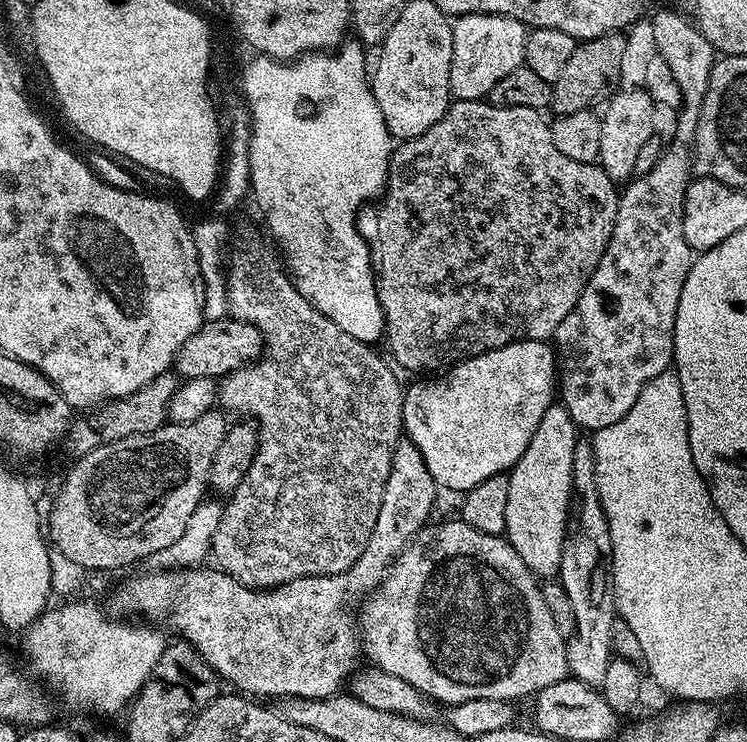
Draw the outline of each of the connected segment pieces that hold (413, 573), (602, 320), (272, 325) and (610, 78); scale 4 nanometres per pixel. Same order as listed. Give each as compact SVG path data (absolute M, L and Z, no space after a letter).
M453 518L437 528L429 527L420 533L402 555L398 557L388 569L388 575L384 577L379 588L371 593L363 601L364 609L360 612L360 624L358 623L358 639L362 645L363 655L369 656L371 663L384 672L394 674L394 678L402 678L402 682L410 682L423 696L433 702L441 700L444 706L455 706L471 700L502 700L505 702L517 702L523 696L535 697L546 686L554 686L562 682L569 675L567 666L566 637L554 626L554 618L550 618L550 606L540 593L541 585L518 556L518 551L508 543L504 536L494 534L482 534L482 530L474 530L464 520Z
M660 12L652 20L652 40L656 43L654 48L655 55L662 57L667 66L670 66L670 71L677 79L678 86L683 92L683 108L675 113L676 119L676 140L680 144L672 144L661 151L658 162L654 166L654 170L650 170L645 176L636 176L635 179L627 185L628 188L619 193L618 203L616 206L616 221L614 222L614 230L610 234L610 242L606 246L606 250L602 254L602 258L598 262L598 266L594 270L594 274L586 282L586 286L582 290L582 294L578 298L578 302L574 306L574 310L570 310L570 314L566 314L566 318L558 326L554 337L554 351L556 354L556 362L559 368L558 372L558 400L561 405L569 412L570 418L576 424L577 429L595 430L605 428L606 426L614 426L614 422L618 422L618 418L626 415L626 410L630 410L630 406L634 406L634 402L638 402L638 394L642 394L642 390L654 378L658 378L658 374L669 371L674 364L674 326L676 325L676 315L678 314L678 302L682 298L682 286L688 283L688 275L694 263L694 253L692 248L686 242L686 234L682 234L682 214L684 213L684 199L686 198L686 190L690 183L690 177L694 172L694 156L693 153L688 153L688 148L684 144L691 145L696 139L696 127L698 126L698 118L702 109L706 104L706 90L710 82L710 74L712 73L712 65L714 63L714 50L710 46L710 42L706 42L706 38L696 25L688 19L687 15L676 12Z
M247 264L238 268L228 282L228 311L237 320L244 320L254 325L264 335L266 351L260 359L247 364L223 377L218 384L218 404L229 413L237 412L237 417L247 418L255 423L260 444L252 459L250 470L246 470L246 478L227 497L223 505L224 513L218 522L218 530L214 530L211 559L219 571L232 576L240 584L248 588L277 588L280 584L288 584L303 576L337 576L350 570L358 562L358 558L366 550L370 542L370 534L374 530L374 522L378 522L378 509L382 507L382 490L386 490L386 478L390 478L390 470L394 462L394 450L404 432L404 388L398 377L392 373L393 365L383 360L375 351L375 347L358 342L358 338L350 338L346 330L338 330L330 318L326 318L310 301L296 289L292 277L281 265L268 267L265 264Z
M609 34L577 43L570 62L566 62L562 69L562 74L551 81L550 108L556 116L599 109L616 95L621 87L620 71L624 68L624 55L628 52L628 44L622 37L620 34Z

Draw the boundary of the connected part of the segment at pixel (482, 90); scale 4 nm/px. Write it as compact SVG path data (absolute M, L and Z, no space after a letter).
M466 14L452 20L452 61L450 90L457 100L483 100L506 74L524 64L526 31L522 22L494 14Z

